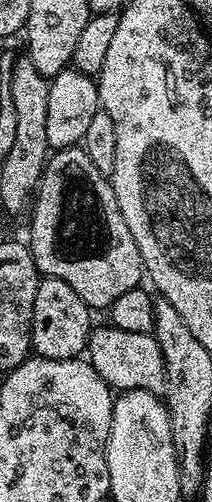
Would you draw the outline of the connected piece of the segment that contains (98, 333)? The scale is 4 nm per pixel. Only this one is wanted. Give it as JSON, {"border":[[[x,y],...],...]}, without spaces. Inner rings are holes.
{"border":[[[111,326],[93,327],[92,335],[88,337],[86,359],[113,390],[126,392],[146,390],[163,397],[166,386],[166,366],[162,358],[162,350],[152,332],[133,334],[130,330],[118,330]]]}

